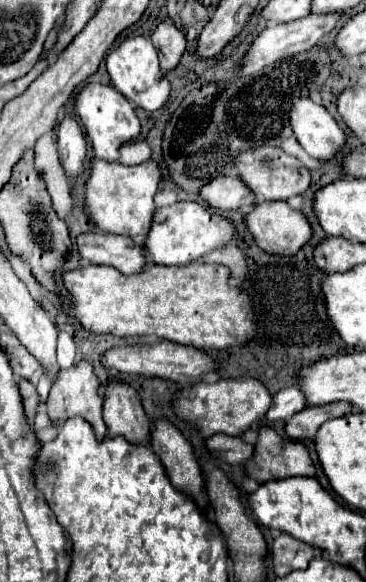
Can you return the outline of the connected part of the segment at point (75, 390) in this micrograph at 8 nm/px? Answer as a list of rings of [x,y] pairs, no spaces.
[[[78,361],[72,367],[58,371],[58,377],[46,399],[46,407],[48,407],[50,419],[54,419],[54,421],[66,421],[72,415],[80,415],[94,427],[98,439],[102,439],[106,435],[106,423],[102,419],[102,397],[98,395],[98,377],[94,373],[92,363],[88,363],[88,361]]]

